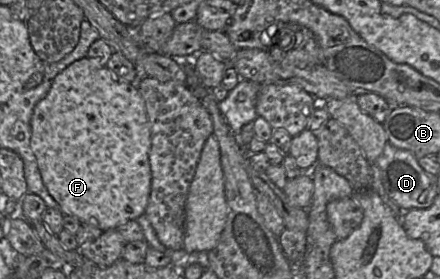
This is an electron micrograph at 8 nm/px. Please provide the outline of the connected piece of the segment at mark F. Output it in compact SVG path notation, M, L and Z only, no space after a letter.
M88 57L82 58L73 62L55 77L47 95L36 104L30 125L32 132L31 148L36 157L42 181L50 195L60 205L64 215L75 216L81 223L92 224L102 230L102 232L105 232L116 230L128 221L135 220L144 214L151 189L151 169L149 163L151 127L144 100L136 83L121 81L106 66L101 66Z

